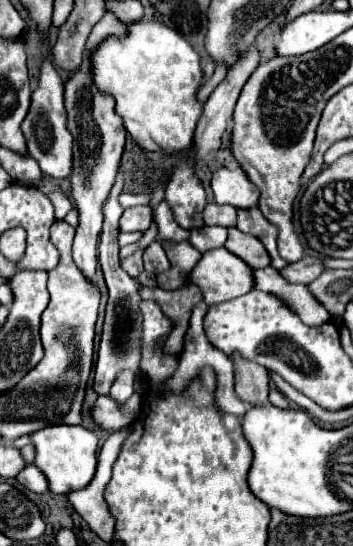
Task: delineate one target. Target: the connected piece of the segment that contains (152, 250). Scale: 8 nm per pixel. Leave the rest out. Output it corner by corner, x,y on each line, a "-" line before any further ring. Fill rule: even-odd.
153,242
143,253
144,270
150,273
160,273
170,268
170,262
160,243

